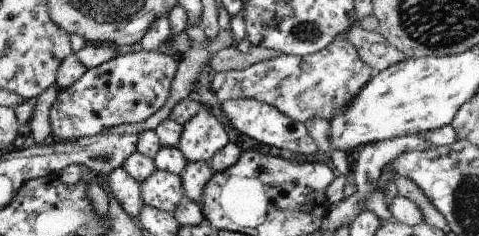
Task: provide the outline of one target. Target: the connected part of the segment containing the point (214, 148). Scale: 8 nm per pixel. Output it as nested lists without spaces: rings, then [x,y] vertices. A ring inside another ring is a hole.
[[[201,105],[199,112],[182,126],[176,146],[187,163],[210,161],[228,143],[223,126]]]

